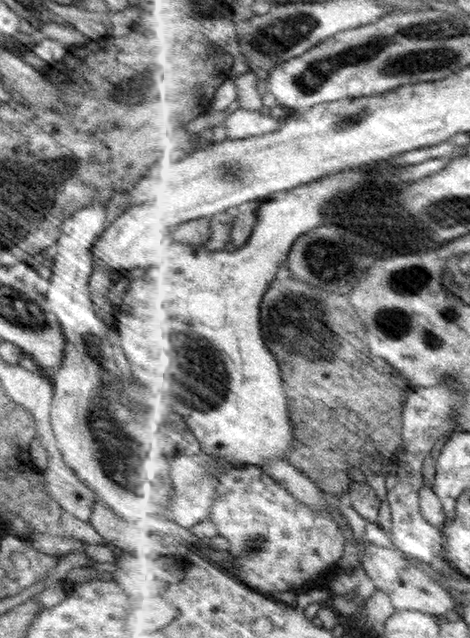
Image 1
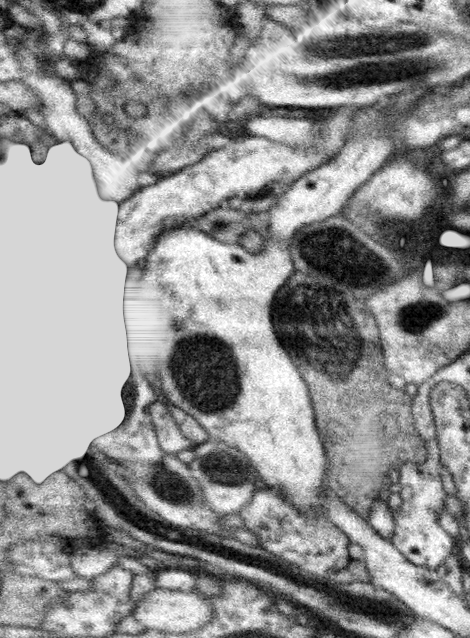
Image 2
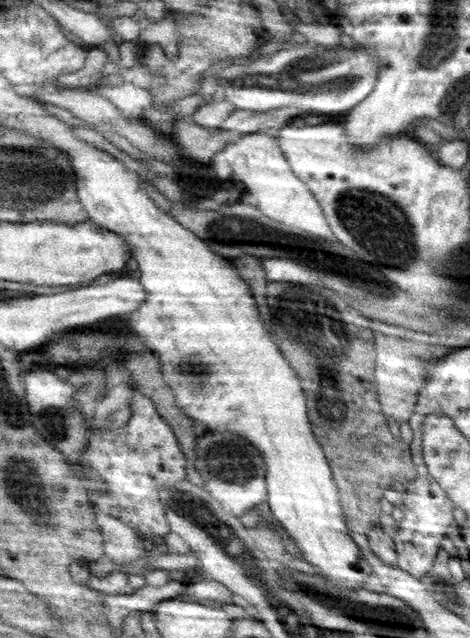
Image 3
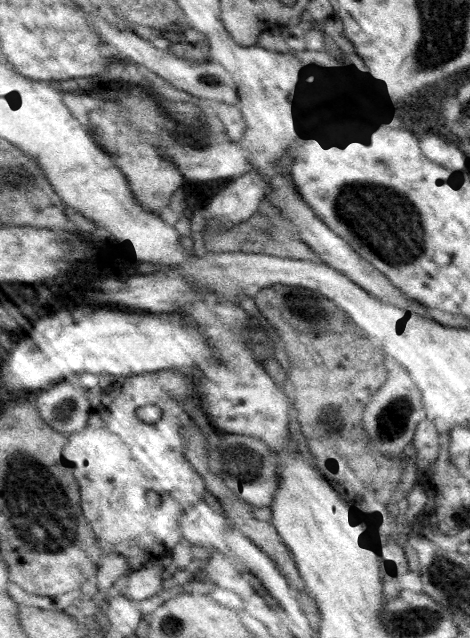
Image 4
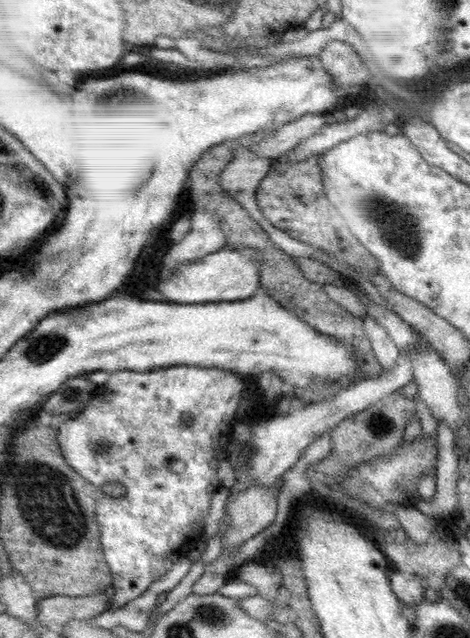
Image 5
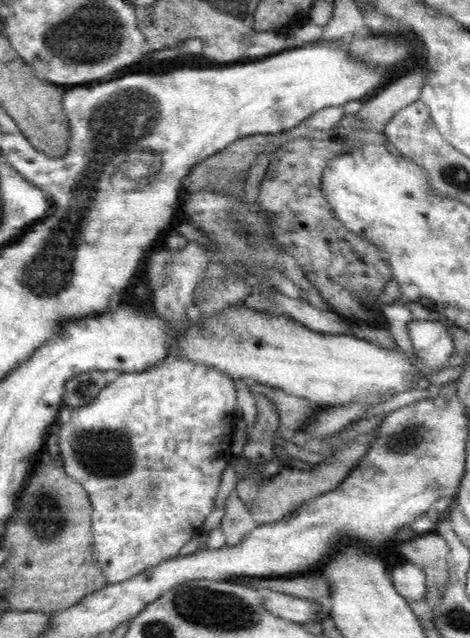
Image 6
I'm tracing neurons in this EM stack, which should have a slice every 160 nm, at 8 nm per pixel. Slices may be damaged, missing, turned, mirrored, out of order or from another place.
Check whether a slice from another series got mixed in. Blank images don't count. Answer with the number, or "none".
none

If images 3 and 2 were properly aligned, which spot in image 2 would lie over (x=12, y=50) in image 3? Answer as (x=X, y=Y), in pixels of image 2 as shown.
(x=4, y=51)

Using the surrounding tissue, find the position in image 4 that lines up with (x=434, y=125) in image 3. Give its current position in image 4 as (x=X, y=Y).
(x=432, y=127)

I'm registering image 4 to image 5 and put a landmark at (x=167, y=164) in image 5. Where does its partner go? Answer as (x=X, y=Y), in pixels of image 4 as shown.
(x=172, y=165)

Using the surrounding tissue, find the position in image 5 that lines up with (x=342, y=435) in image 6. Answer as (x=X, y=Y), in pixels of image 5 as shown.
(x=338, y=432)

